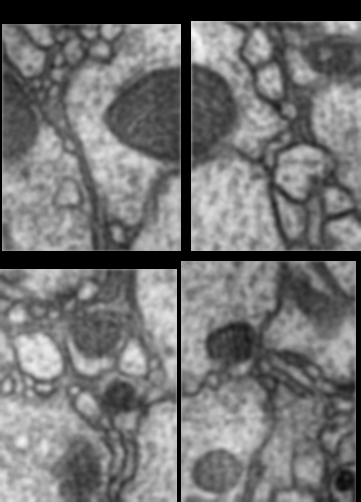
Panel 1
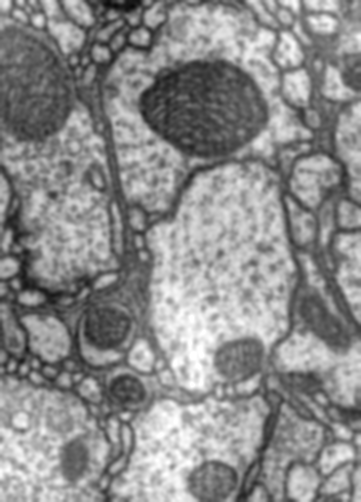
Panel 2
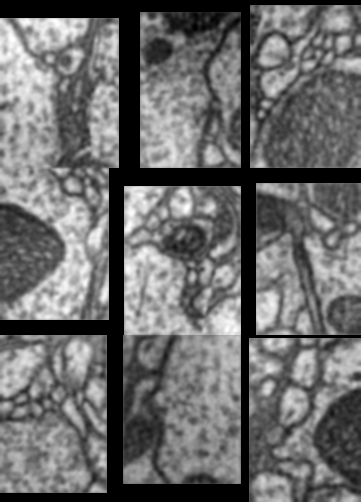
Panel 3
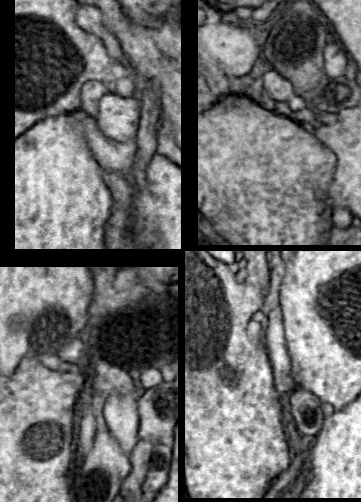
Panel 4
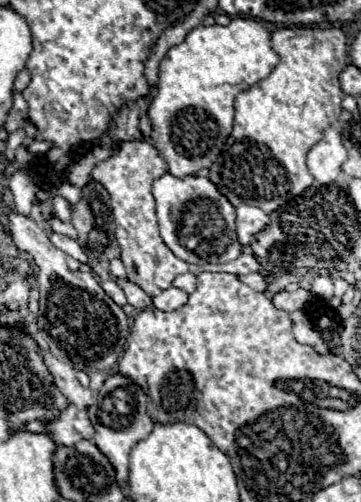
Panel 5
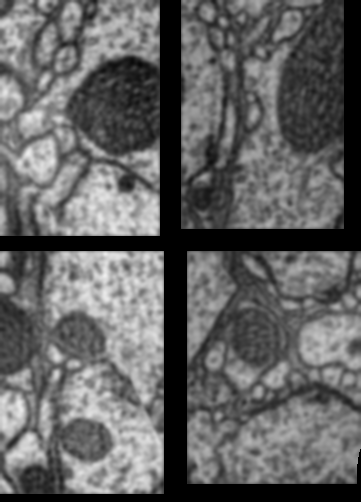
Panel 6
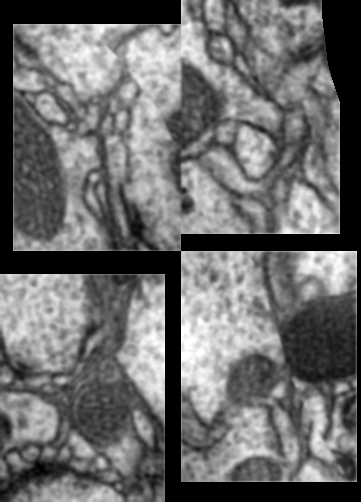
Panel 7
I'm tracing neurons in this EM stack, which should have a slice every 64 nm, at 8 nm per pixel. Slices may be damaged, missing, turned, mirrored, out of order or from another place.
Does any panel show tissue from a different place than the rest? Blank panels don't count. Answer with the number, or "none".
5

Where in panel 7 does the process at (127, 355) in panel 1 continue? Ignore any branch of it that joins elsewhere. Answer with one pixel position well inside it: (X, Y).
(144, 427)

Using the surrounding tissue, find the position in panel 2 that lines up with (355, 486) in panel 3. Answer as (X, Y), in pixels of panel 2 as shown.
(227, 162)

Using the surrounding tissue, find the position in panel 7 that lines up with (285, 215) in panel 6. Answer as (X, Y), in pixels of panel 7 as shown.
(39, 295)

